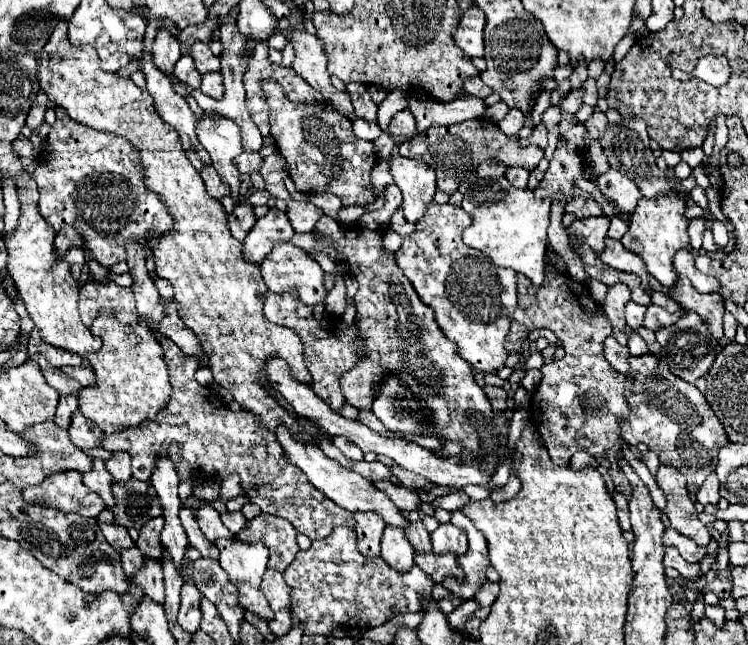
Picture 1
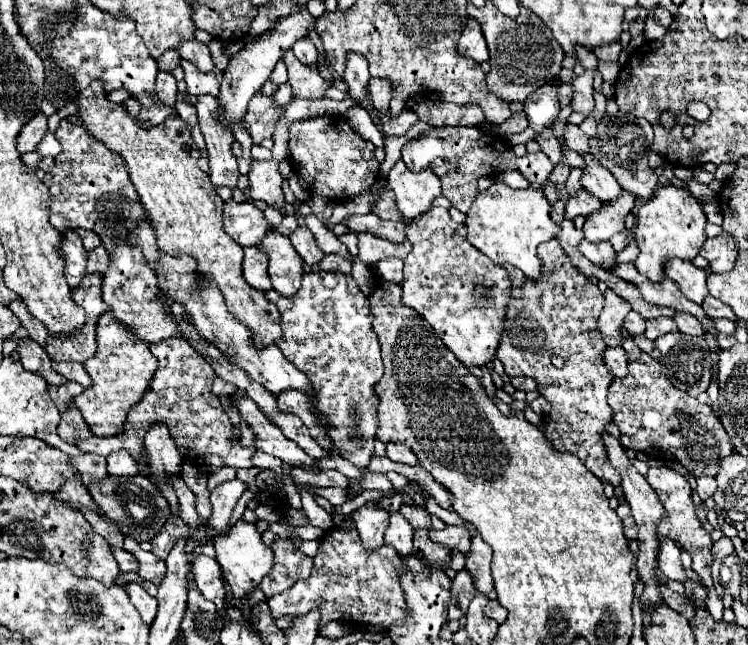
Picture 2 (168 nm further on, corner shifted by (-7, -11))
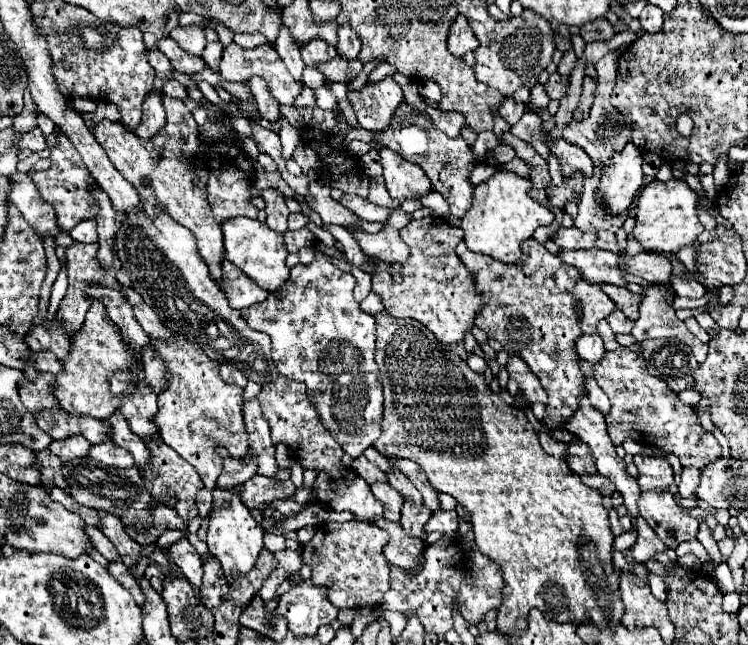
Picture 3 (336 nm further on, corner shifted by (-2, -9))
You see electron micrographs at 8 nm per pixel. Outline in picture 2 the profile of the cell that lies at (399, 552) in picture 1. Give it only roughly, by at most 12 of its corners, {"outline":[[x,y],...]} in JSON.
{"outline":[[392,511],[384,543],[412,553],[412,525]]}

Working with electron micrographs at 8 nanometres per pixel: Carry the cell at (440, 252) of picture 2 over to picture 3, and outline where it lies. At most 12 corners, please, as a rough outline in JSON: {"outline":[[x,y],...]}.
{"outline":[[407,223],[403,281],[373,259],[373,291],[393,317],[445,345],[475,327],[483,295],[455,253],[463,229]]}

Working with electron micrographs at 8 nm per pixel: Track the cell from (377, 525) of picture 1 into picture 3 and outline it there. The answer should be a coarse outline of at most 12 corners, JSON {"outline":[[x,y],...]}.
{"outline":[[281,375],[257,395],[273,443],[319,473],[321,503],[371,525],[383,505],[339,463],[303,383]]}

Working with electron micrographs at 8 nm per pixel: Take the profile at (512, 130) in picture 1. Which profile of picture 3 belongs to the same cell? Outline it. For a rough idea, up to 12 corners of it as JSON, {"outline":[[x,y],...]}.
{"outline":[[511,97],[499,107],[499,115],[509,123],[521,119],[525,113],[523,103],[515,103]]}

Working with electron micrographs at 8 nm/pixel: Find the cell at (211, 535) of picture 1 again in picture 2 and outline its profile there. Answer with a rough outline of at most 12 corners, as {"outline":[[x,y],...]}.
{"outline":[[240,479],[220,483],[212,495],[208,529],[228,533],[230,513],[248,489]]}

